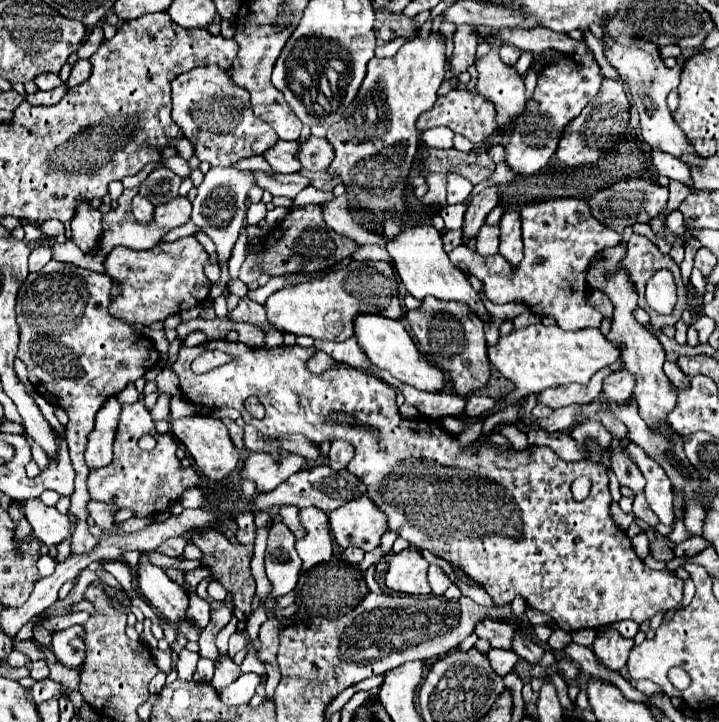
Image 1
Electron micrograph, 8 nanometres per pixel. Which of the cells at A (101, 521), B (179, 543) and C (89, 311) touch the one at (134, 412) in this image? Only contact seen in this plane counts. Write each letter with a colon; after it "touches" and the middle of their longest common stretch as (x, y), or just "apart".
A: touches (105, 503)
B: apart
C: touches (86, 485)

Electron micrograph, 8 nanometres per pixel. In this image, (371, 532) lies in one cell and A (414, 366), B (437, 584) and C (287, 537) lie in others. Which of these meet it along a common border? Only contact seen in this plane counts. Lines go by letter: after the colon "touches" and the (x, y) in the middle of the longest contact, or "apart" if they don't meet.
A: apart
B: apart
C: apart

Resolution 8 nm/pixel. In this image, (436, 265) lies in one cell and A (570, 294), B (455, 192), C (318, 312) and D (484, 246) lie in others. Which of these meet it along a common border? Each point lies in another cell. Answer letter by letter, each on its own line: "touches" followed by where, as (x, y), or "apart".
A: touches (454, 264)
B: apart
C: touches (396, 274)
D: apart

